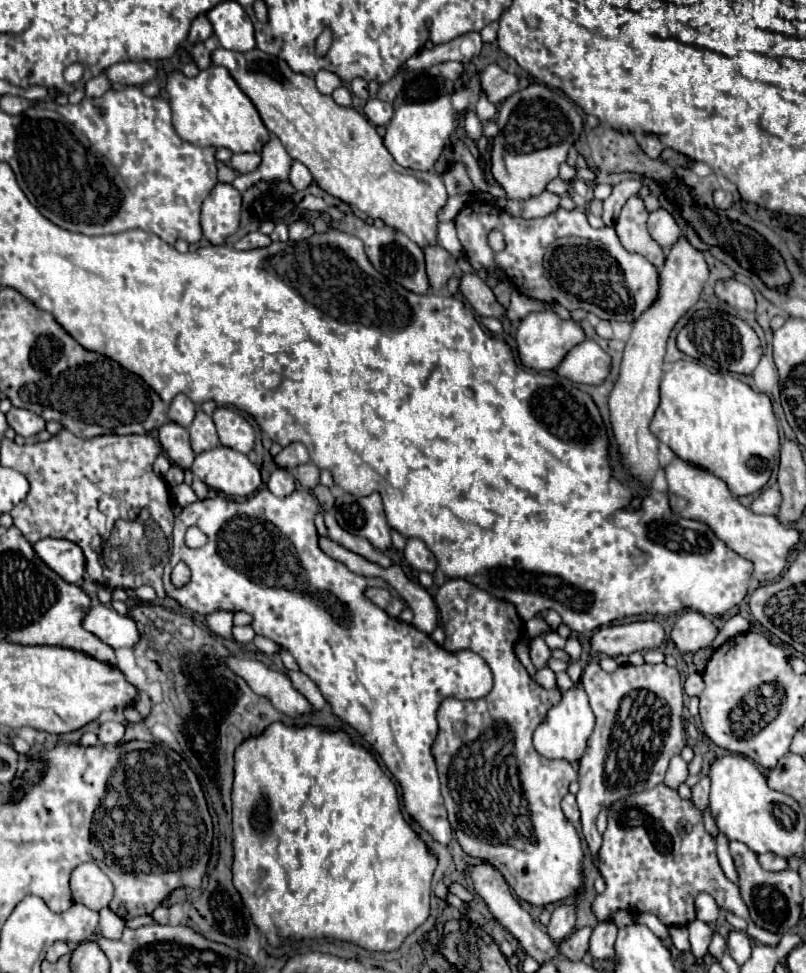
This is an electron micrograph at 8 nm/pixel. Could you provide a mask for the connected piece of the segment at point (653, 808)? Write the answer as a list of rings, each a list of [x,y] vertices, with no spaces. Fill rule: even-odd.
[[[657,784],[651,790],[631,794],[611,806],[609,826],[603,832],[603,844],[599,850],[599,872],[607,882],[605,892],[599,894],[593,902],[593,912],[599,920],[609,920],[617,908],[625,908],[629,912],[653,912],[665,926],[687,926],[695,920],[695,906],[693,906],[695,896],[701,892],[709,892],[719,904],[719,908],[729,910],[741,916],[743,920],[747,920],[749,936],[753,936],[755,940],[767,946],[777,946],[781,940],[781,934],[759,928],[751,920],[749,908],[741,898],[739,886],[729,882],[719,866],[719,860],[715,854],[715,840],[703,828],[701,812],[693,806],[691,800],[679,798],[677,790],[667,788],[665,784]]]

